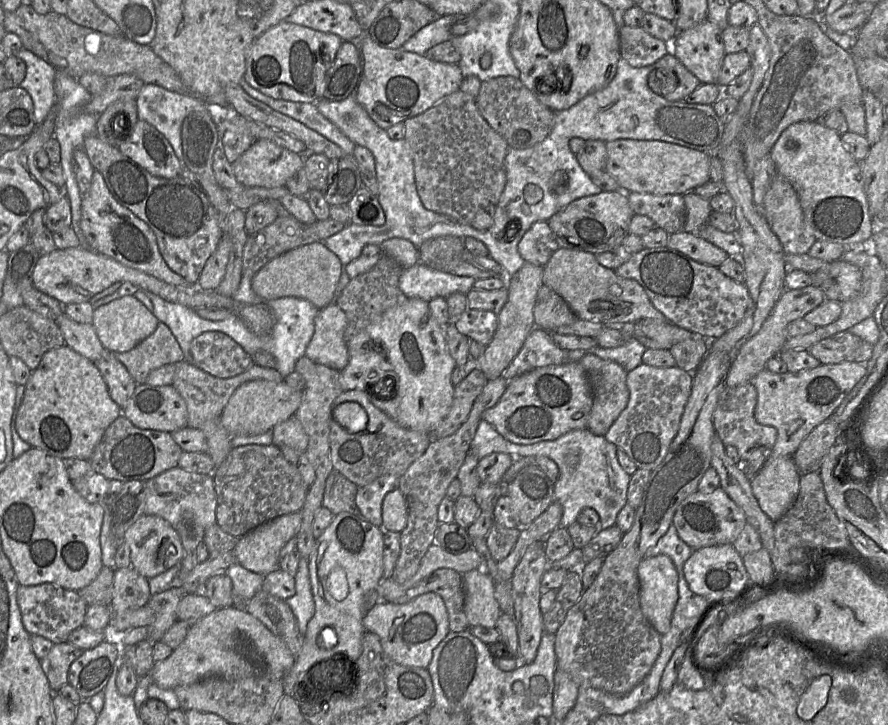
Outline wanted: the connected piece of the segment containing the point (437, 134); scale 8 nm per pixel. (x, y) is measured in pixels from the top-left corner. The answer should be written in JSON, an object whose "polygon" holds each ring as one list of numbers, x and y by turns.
{"polygon":[[458,90,403,123,404,139,413,153,417,192,427,210,471,225,479,210,498,204,506,185,504,161,509,146,482,117,475,97]]}

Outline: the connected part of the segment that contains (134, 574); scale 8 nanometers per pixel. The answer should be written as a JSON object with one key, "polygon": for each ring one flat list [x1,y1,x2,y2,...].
{"polygon":[[132,566,114,570,113,596,110,603,113,615,145,606,150,597,149,579]]}

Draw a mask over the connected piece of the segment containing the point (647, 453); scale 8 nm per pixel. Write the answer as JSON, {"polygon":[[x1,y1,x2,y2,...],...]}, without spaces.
{"polygon":[[640,364,627,373,629,401,605,439,622,449,639,469,653,470,665,458,676,436,692,389,693,373,676,365,660,368]]}

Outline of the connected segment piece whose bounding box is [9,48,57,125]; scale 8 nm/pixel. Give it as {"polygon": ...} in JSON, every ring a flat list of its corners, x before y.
{"polygon":[[26,48,9,52,26,63,26,76,19,86,25,89,33,101,36,125,41,124,56,104,54,80,56,68]]}

